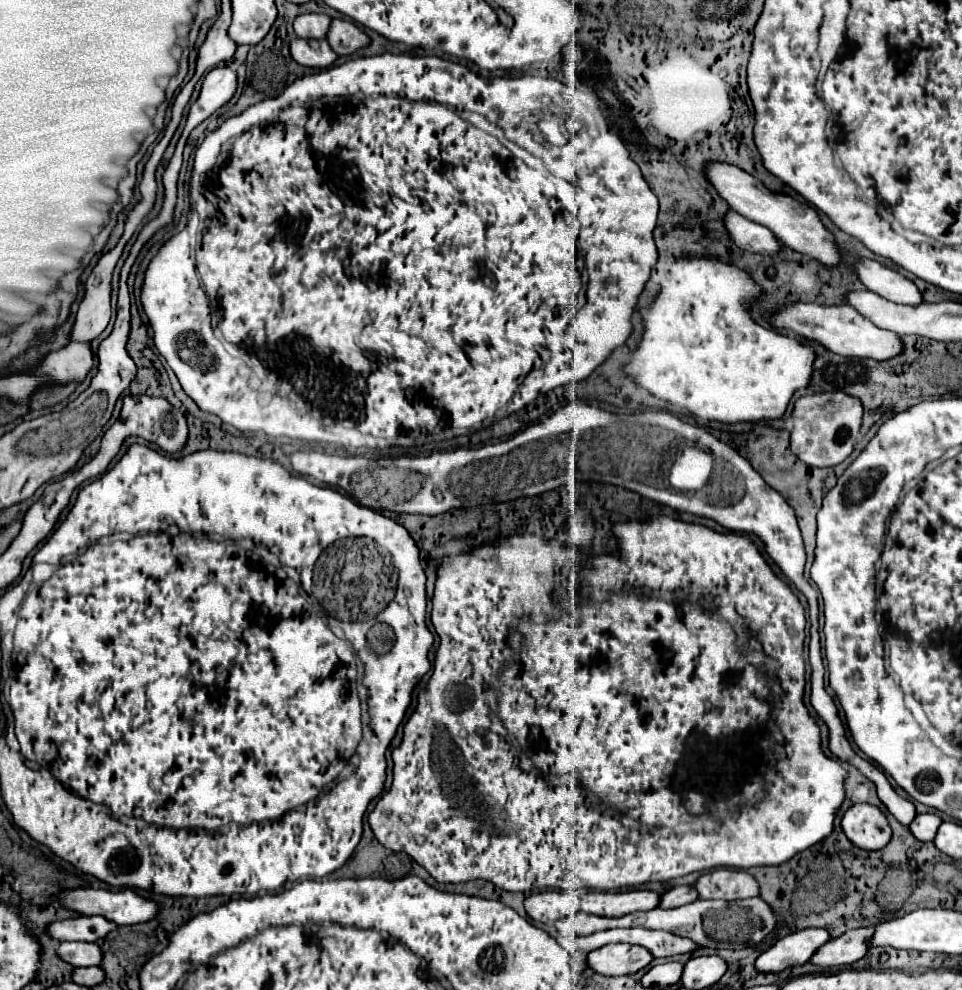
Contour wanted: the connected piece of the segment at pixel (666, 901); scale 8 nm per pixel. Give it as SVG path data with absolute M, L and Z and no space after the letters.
M680 885L680 887L672 887L670 891L666 891L664 895L660 895L660 909L674 909L680 905L688 905L694 899L698 899L698 893L694 887L688 885Z

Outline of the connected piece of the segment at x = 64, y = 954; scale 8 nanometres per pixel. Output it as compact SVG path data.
M60 943L58 945L58 957L62 961L70 963L72 967L90 967L90 965L100 965L102 961L102 951L94 943Z

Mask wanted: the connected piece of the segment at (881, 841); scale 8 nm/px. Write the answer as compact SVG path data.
M868 803L852 805L842 817L842 831L860 849L878 851L888 845L892 829L884 813Z

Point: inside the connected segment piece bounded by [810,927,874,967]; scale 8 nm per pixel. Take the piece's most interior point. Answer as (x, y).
(850, 947)

